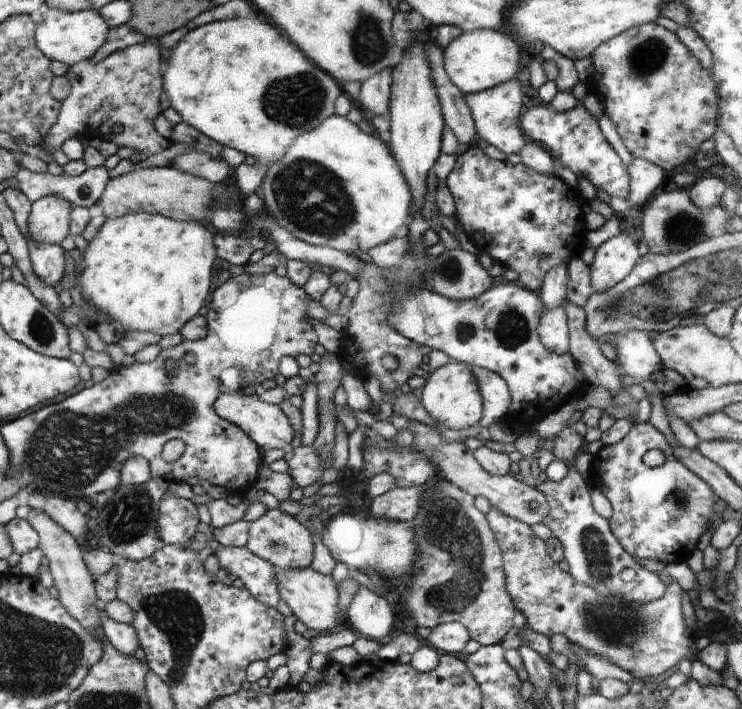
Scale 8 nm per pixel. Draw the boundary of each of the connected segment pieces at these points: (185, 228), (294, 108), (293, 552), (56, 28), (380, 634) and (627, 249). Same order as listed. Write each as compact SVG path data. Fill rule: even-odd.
M130 213L110 218L100 234L88 243L83 253L83 272L78 284L83 296L94 302L102 312L120 325L124 331L154 332L160 336L174 336L194 320L212 286L212 266L216 248L210 232L198 222L180 222L154 213Z
M255 13L250 18L231 18L228 20L219 20L216 22L210 22L194 28L192 32L188 32L184 36L184 40L174 48L174 50L168 56L168 66L164 71L165 78L165 90L171 101L171 106L182 116L190 126L202 134L205 134L208 138L214 139L217 143L221 143L223 146L229 146L230 148L236 148L246 154L246 156L252 156L256 158L256 162L259 164L271 167L275 162L282 160L285 154L289 152L290 146L294 144L300 134L304 134L307 130L316 128L318 124L322 124L326 118L334 116L334 100L338 98L340 94L340 88L336 86L336 82L328 76L328 73L324 74L318 66L314 66L308 58L304 58L304 54L300 52L299 48L296 48L292 41L284 40L278 30L266 22L260 22L258 15Z
M268 509L264 516L250 521L248 542L246 542L245 547L272 566L284 570L308 569L310 562L312 562L312 550L314 550L310 532L298 520L294 520L293 516L281 512L279 509Z
M48 7L44 16L37 18L38 44L53 60L65 62L70 67L89 61L106 44L112 27L101 11L70 12Z
M360 585L345 614L347 624L361 636L375 641L388 636L394 624L388 601L366 586Z
M621 232L610 238L610 240L606 240L604 244L596 249L594 261L589 266L593 289L598 292L612 289L620 280L625 280L629 276L632 270L636 268L639 260L638 246L630 236L626 236L625 233Z

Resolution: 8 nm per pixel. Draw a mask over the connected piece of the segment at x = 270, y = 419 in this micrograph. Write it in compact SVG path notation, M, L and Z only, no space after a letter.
M226 392L221 394L216 400L216 411L222 418L241 427L258 446L262 447L263 451L271 447L276 448L276 450L278 448L287 450L288 444L294 438L292 424L286 418L286 414L282 412L282 408L279 405L260 400L256 393L243 394L242 392L232 392L230 394L230 392Z

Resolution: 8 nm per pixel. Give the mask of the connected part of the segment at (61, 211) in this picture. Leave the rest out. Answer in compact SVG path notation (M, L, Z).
M47 196L33 203L30 232L36 242L62 244L72 232L74 205L60 196Z

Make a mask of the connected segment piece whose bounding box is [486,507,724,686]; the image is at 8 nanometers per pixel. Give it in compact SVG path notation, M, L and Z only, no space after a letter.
M494 507L486 513L486 520L502 550L506 590L516 604L517 612L526 616L527 627L534 632L547 637L562 634L571 644L581 646L584 652L630 672L634 680L660 677L676 662L687 660L691 665L691 678L700 684L724 685L724 673L714 672L705 662L696 660L696 654L690 648L680 608L682 588L676 584L676 578L670 577L664 597L646 605L626 602L614 596L602 596L593 586L577 582L569 572L562 572L558 564L550 560L544 542L530 532L526 523Z

